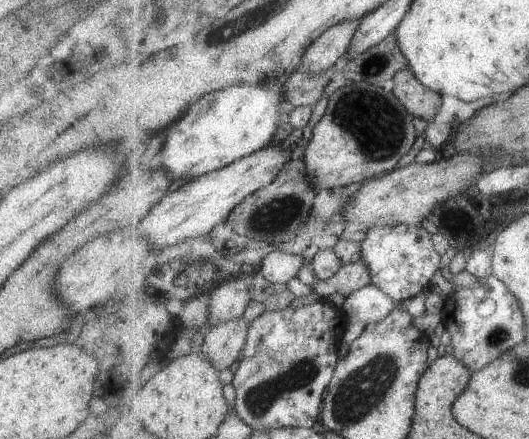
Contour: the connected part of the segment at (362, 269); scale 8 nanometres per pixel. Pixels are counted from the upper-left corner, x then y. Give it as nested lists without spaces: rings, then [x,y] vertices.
[[[361,260],[343,265],[339,272],[330,279],[318,279],[313,285],[314,292],[321,300],[327,296],[342,293],[345,297],[366,287],[372,282],[372,276],[366,264]]]

